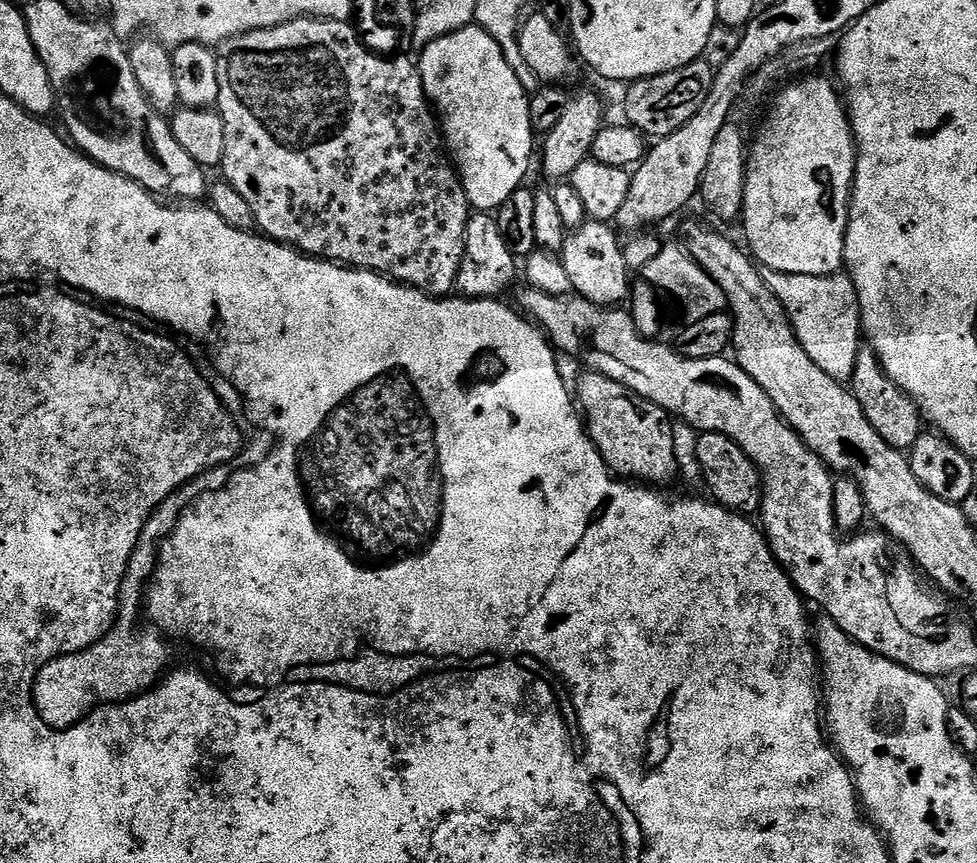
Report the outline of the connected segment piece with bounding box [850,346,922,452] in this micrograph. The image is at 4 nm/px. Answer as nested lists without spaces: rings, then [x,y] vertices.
[[[867,346],[861,347],[856,355],[850,391],[854,398],[858,398],[858,406],[862,406],[862,414],[866,414],[866,422],[870,422],[870,426],[877,430],[883,441],[903,452],[912,448],[922,431],[920,410],[912,399],[884,373],[879,358]]]

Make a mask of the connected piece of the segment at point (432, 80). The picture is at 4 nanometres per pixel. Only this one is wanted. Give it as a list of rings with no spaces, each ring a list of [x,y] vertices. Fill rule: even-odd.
[[[478,26],[463,28],[454,34],[446,34],[446,38],[438,38],[434,42],[427,44],[419,53],[418,67],[424,93],[428,95],[431,107],[438,117],[438,127],[442,133],[446,151],[453,165],[458,169],[458,175],[469,205],[476,212],[495,213],[496,209],[502,206],[502,202],[506,202],[506,198],[510,198],[510,194],[514,194],[514,190],[518,190],[525,183],[524,175],[527,174],[528,167],[532,164],[532,139],[534,139],[534,133],[530,122],[529,93],[524,91],[522,82],[518,82],[518,74],[514,74],[514,70],[510,70],[510,62],[506,62],[506,54],[502,54],[502,46],[498,46],[498,42],[494,42],[494,38],[490,38],[490,34],[486,34],[486,30],[482,30]]]

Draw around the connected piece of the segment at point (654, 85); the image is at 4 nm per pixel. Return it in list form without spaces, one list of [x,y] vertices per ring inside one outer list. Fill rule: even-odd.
[[[701,58],[666,74],[631,81],[627,85],[628,93],[624,96],[623,119],[648,138],[669,136],[674,134],[674,130],[686,126],[686,122],[690,122],[690,118],[702,110],[702,102],[706,102],[706,94],[710,94],[714,68],[706,61]]]

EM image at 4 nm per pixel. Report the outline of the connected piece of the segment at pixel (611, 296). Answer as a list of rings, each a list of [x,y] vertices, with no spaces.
[[[585,219],[581,228],[573,228],[564,243],[564,251],[559,253],[560,261],[566,266],[566,274],[570,274],[573,293],[586,298],[591,304],[600,308],[614,308],[629,299],[634,283],[634,271],[626,264],[622,240],[617,229],[611,223],[602,220]]]

